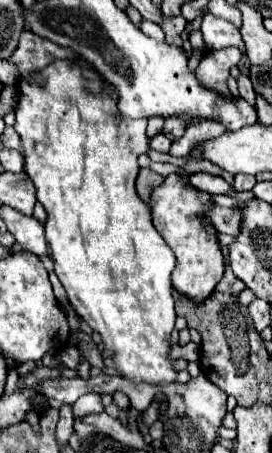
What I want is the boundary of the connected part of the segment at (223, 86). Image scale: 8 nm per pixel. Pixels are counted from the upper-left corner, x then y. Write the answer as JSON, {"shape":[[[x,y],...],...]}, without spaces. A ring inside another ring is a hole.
{"shape":[[[223,48],[223,50],[211,50],[203,56],[199,62],[195,74],[203,82],[203,86],[219,90],[219,92],[229,92],[227,88],[227,78],[229,78],[229,68],[237,66],[241,60],[241,52],[235,48]]]}

